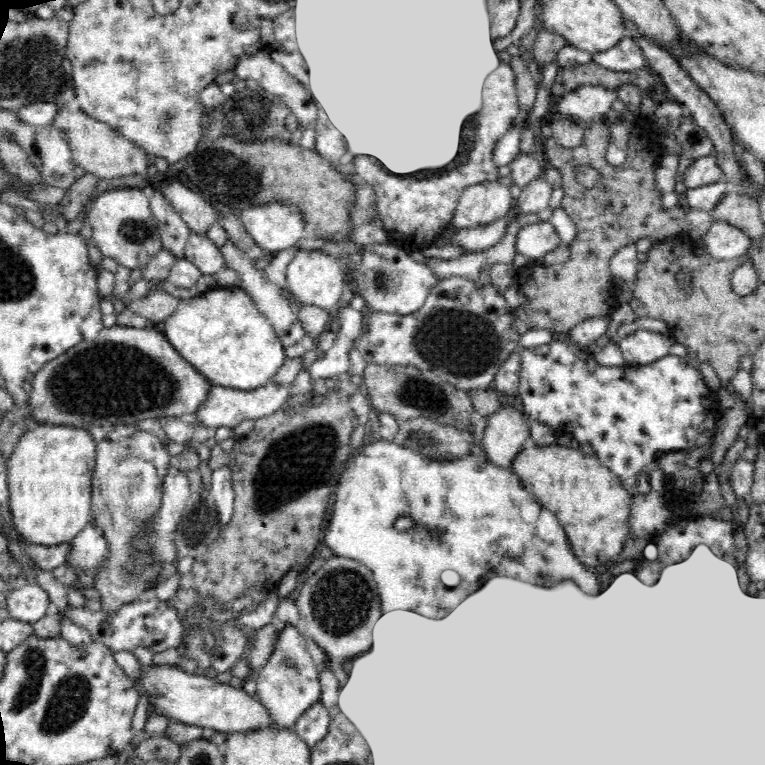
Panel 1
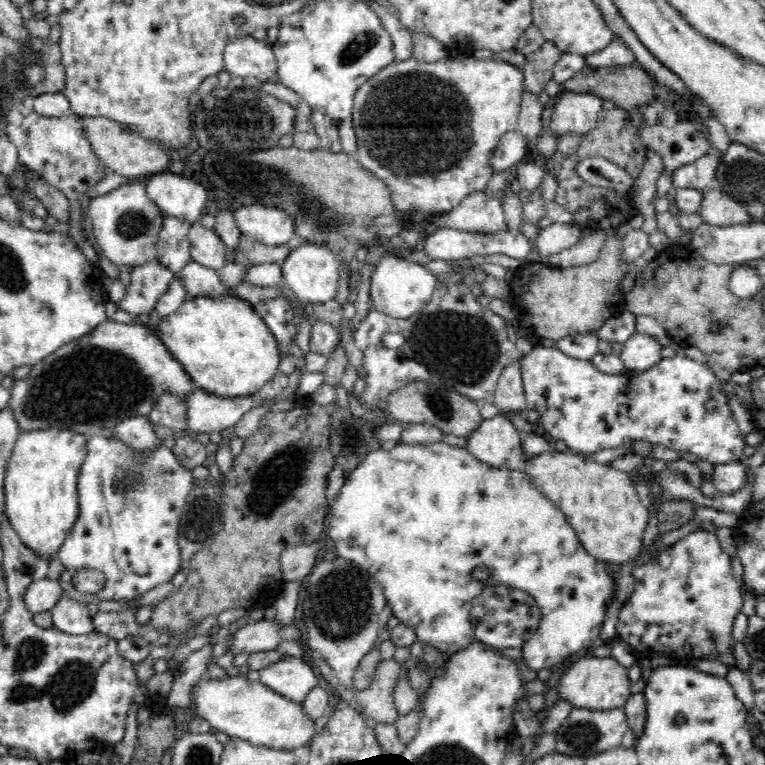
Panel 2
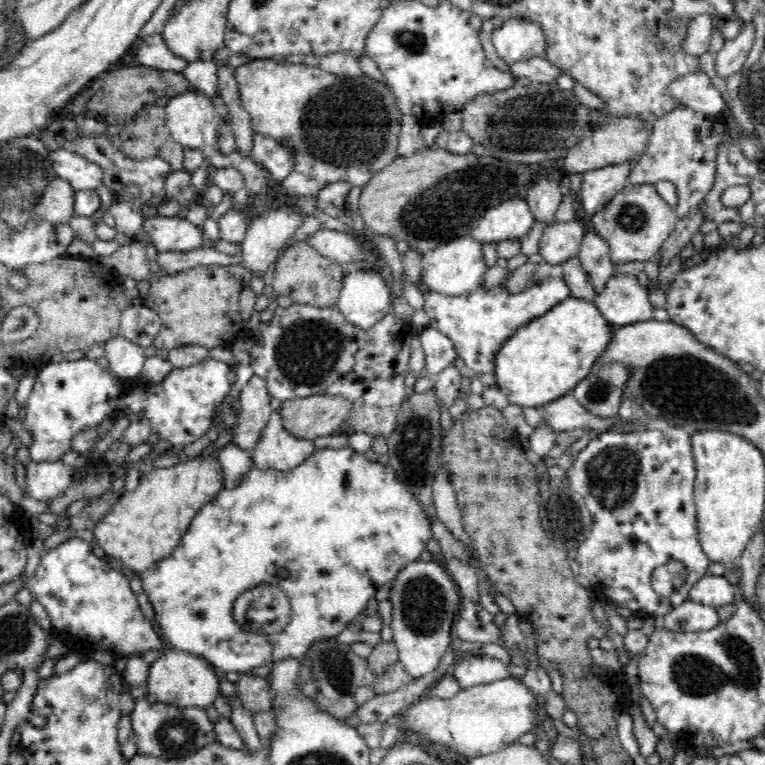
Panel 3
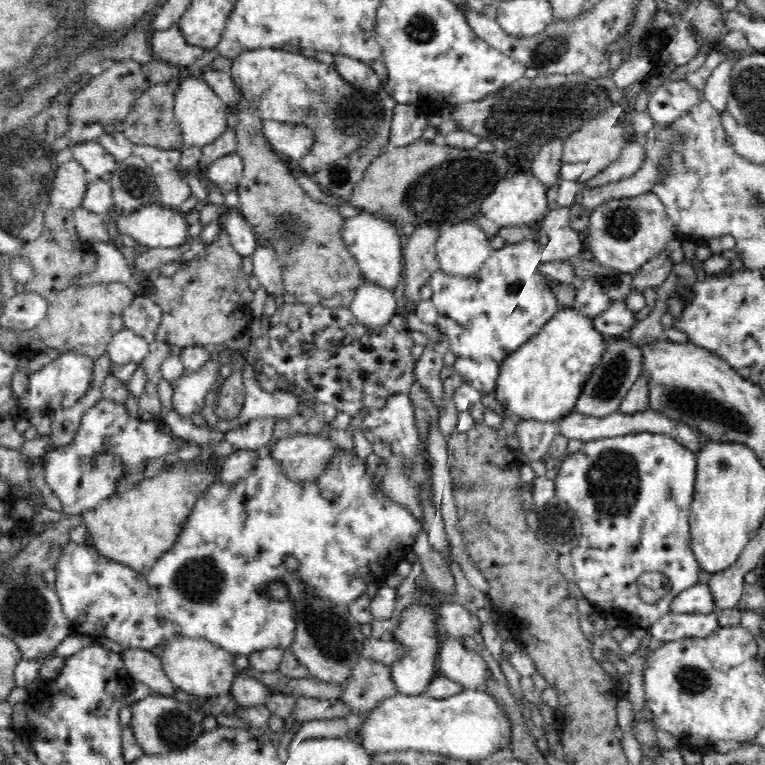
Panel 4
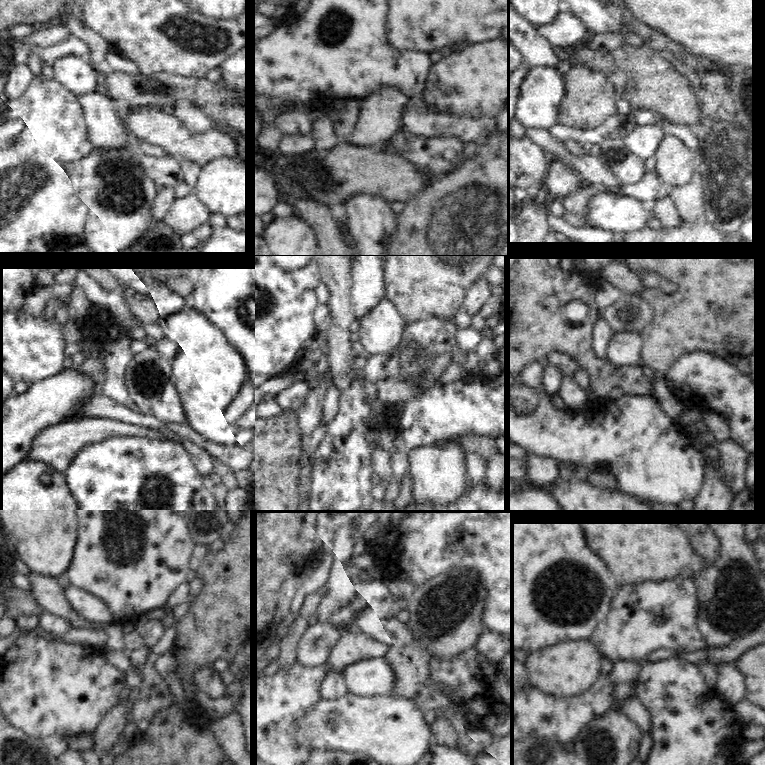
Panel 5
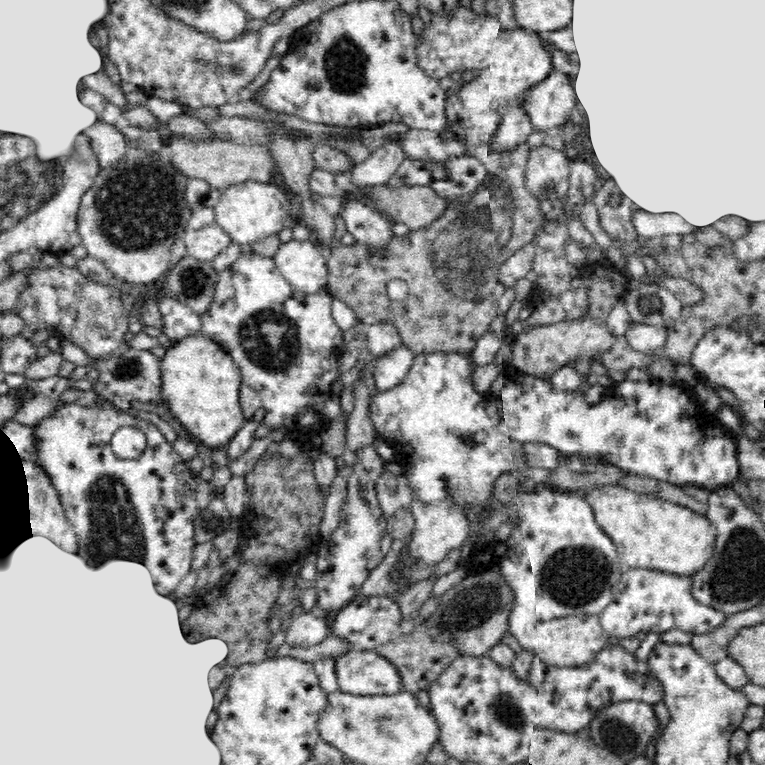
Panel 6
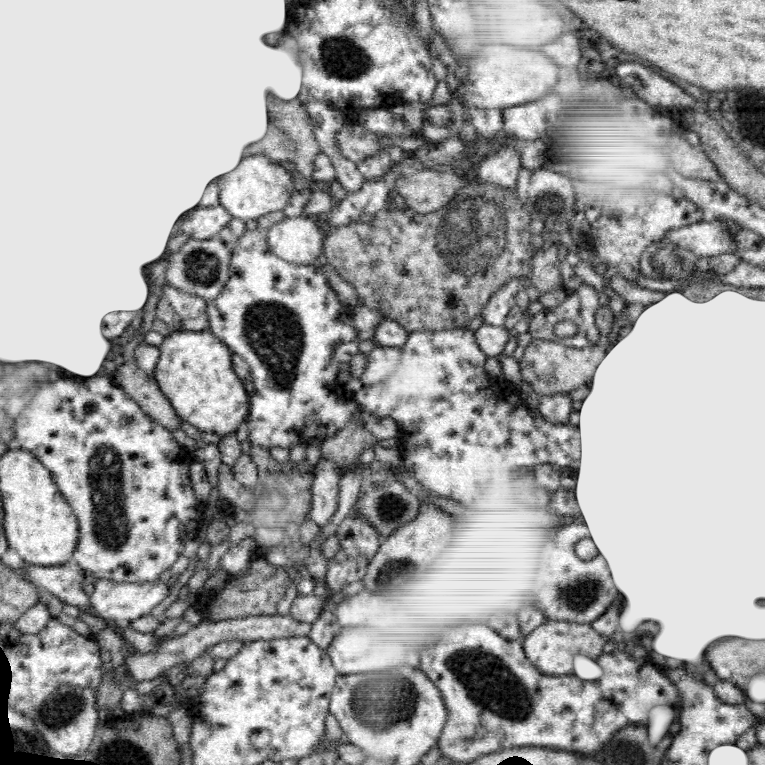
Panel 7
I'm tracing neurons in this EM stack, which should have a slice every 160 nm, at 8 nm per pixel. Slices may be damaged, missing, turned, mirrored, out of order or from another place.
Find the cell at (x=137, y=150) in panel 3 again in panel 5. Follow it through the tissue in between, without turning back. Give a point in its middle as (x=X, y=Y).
(x=590, y=98)

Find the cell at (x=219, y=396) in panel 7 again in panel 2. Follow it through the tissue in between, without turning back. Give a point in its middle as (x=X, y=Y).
(x=223, y=344)

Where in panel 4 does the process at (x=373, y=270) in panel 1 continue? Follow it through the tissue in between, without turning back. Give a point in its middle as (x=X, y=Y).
(x=373, y=307)

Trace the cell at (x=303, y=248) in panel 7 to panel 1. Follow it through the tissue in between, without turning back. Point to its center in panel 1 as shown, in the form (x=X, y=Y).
(x=313, y=277)

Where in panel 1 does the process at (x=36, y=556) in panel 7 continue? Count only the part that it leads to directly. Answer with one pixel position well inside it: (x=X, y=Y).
(x=52, y=471)

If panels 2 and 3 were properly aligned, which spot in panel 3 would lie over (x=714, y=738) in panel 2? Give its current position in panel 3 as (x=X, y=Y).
(x=50, y=738)

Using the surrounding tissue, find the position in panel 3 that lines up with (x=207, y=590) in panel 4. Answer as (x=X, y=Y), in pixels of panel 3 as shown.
(x=202, y=600)

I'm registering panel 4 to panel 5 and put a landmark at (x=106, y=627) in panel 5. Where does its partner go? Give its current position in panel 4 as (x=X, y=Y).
(x=656, y=626)

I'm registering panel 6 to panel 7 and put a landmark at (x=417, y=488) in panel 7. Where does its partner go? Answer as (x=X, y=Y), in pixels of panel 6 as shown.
(x=417, y=505)

